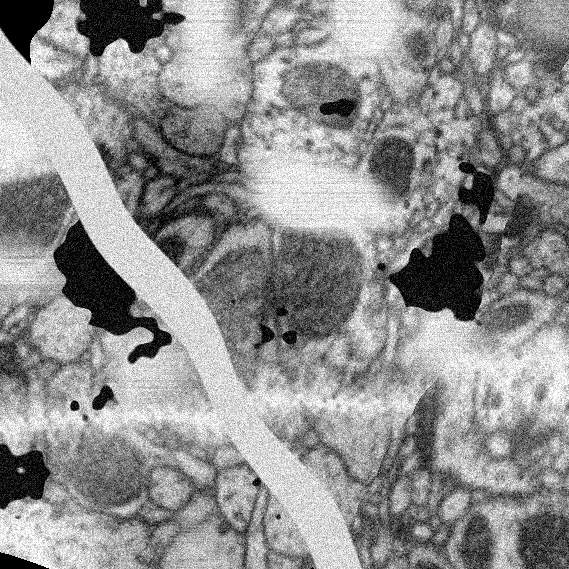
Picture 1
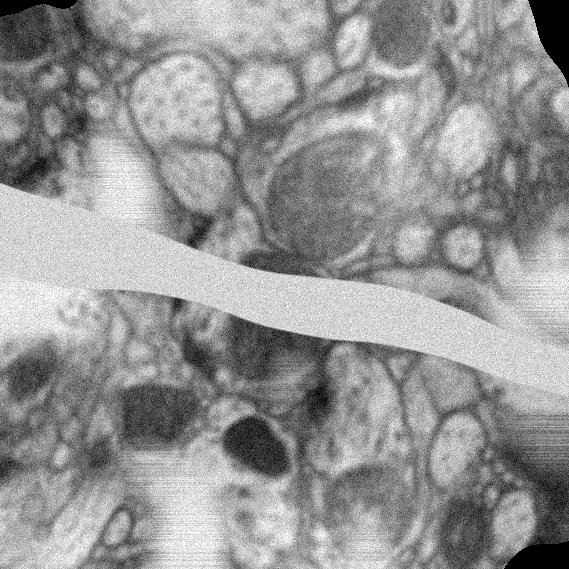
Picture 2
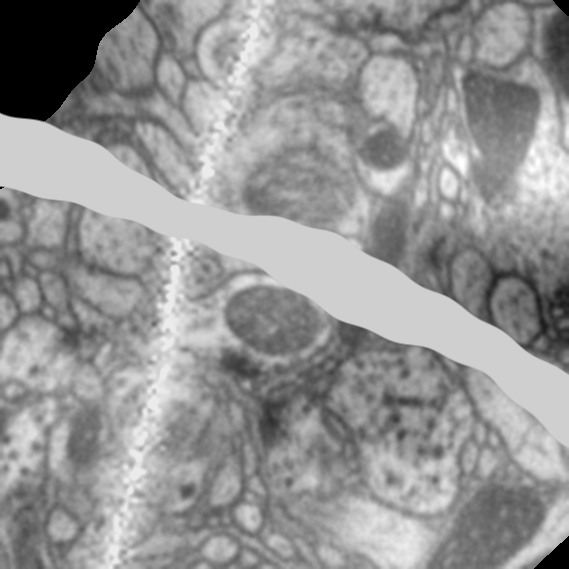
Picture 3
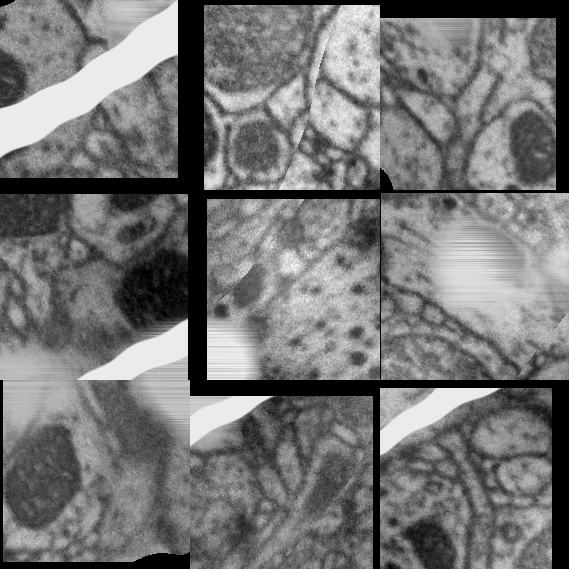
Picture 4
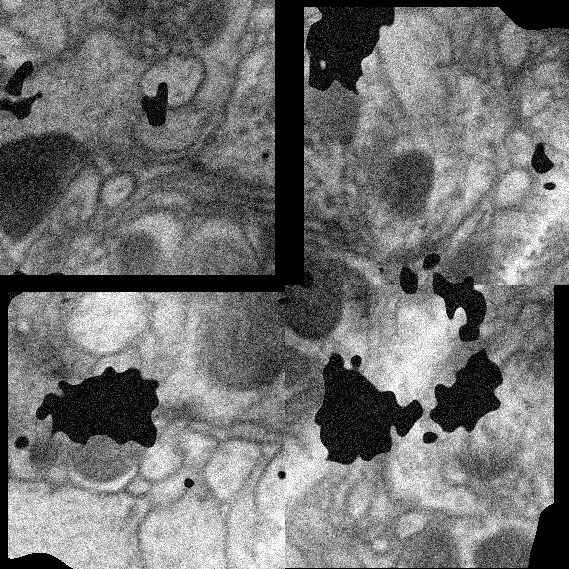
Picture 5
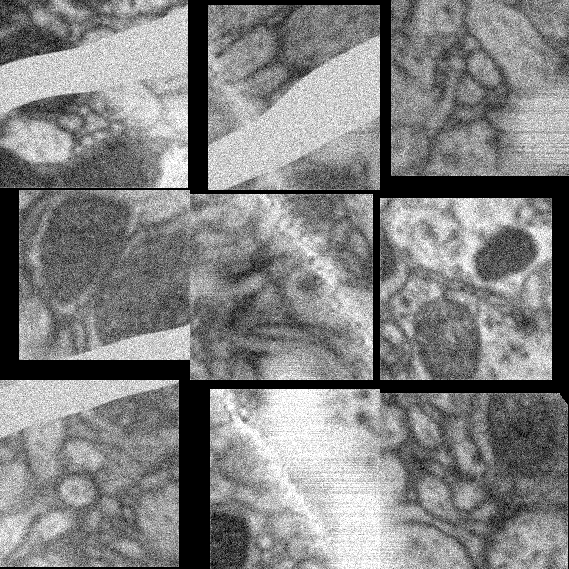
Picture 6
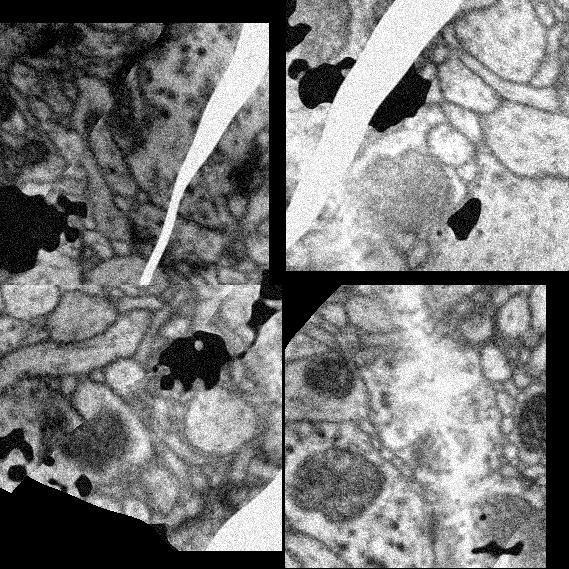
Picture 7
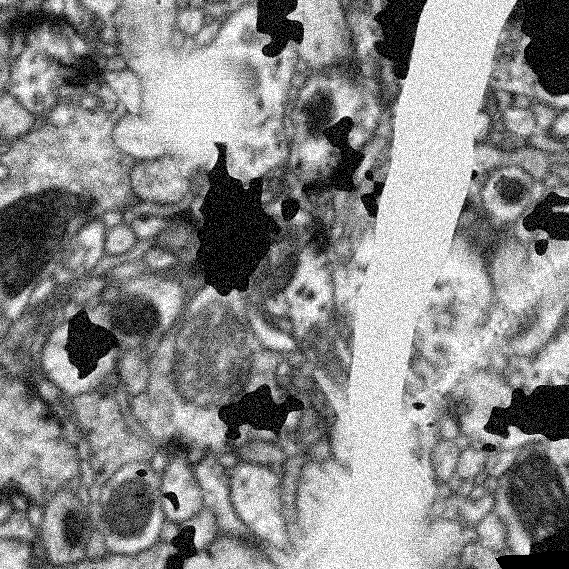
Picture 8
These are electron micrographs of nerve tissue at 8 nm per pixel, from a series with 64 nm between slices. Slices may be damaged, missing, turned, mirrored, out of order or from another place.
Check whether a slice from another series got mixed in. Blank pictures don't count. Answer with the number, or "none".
4

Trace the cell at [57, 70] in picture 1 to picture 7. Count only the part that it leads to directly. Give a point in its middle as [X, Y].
[119, 340]

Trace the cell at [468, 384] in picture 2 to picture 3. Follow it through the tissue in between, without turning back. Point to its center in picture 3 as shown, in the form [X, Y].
[467, 278]

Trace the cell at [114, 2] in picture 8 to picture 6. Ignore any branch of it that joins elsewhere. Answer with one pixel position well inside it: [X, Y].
[37, 141]

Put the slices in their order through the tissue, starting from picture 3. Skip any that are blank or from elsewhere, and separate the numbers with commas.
3, 8, 5, 1, 7, 2, 6

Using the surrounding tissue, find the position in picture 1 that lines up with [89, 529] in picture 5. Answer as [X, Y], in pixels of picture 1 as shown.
[98, 559]

